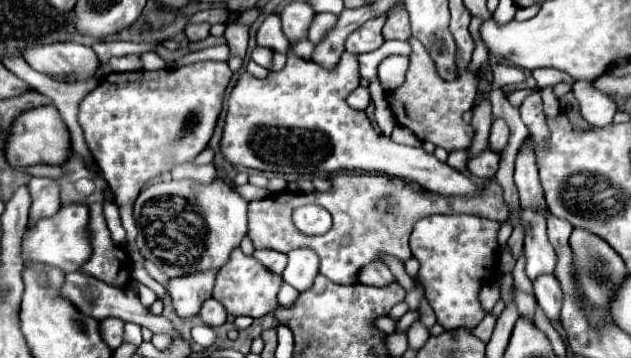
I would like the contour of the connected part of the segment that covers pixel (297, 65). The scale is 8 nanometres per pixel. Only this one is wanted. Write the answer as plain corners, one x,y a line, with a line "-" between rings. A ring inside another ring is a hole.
310,23
306,25
306,31
302,33
302,37
298,37
298,39
288,39
290,41
290,49
287,55
286,67
282,69
282,71
278,71
278,73
270,73
266,79
256,79
256,77
252,77
250,73
242,73
240,75
240,79
238,79
238,83
236,83
236,87
232,89
232,93
230,93
230,99
228,99
228,115
226,115
226,127
224,127
224,137
221,139
221,153
232,163
232,165
242,165
242,167
250,167
250,169
258,169
258,171
272,171
272,173
300,173
300,175
304,175
304,173
310,173
310,175
318,175
318,173
338,173
338,171
370,171
370,173
384,173
384,175
390,175
390,177
402,177
402,179
406,179
406,181
414,181
414,183
418,183
418,185
422,185
424,189
428,189
428,191
436,191
436,193
440,193
440,195
472,195
474,191
476,191
476,185
468,179
468,177
464,177
460,171
456,171
456,169
452,169
452,167
448,167
446,163
440,163
434,155
430,155
430,153
426,153
422,147
408,147
408,145
398,145
398,143
394,143
390,137
386,137
386,135
382,135
382,133
378,133
374,127
372,127
372,123
370,123
370,119
366,117
366,113
364,111
356,111
356,109
350,109
350,105
346,105
346,97
350,95
350,91
354,91
356,87
360,87
360,71
358,71
358,55
356,53
348,53
348,51
344,51
342,53
342,57
340,57
340,61
338,61
338,65
334,67
334,69
326,69
326,67
322,67
322,65
318,65
316,61
306,61
306,59
300,59
300,57
296,57
294,53
292,53
292,44
300,39
307,38
308,27

